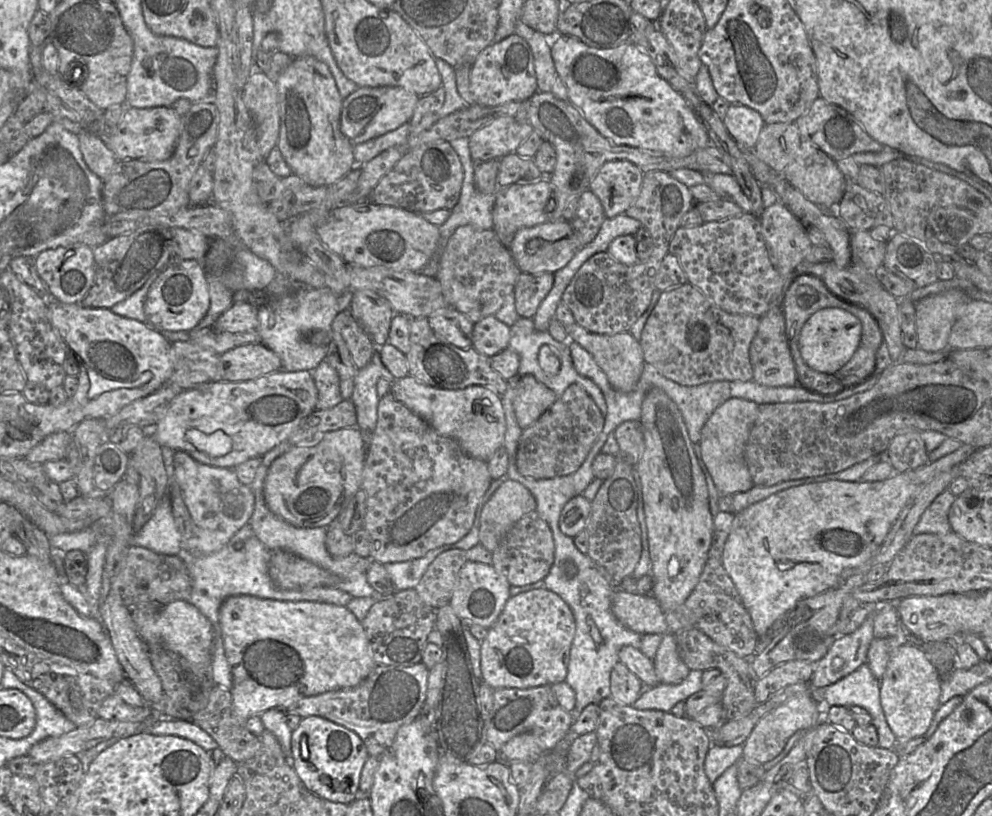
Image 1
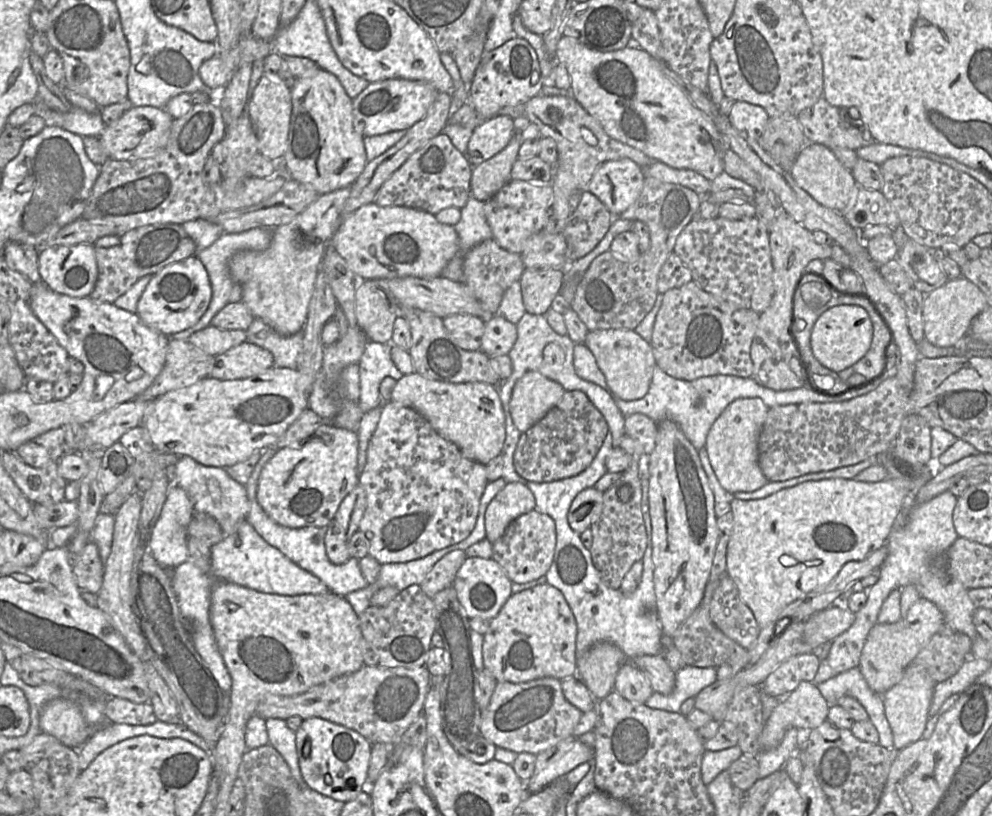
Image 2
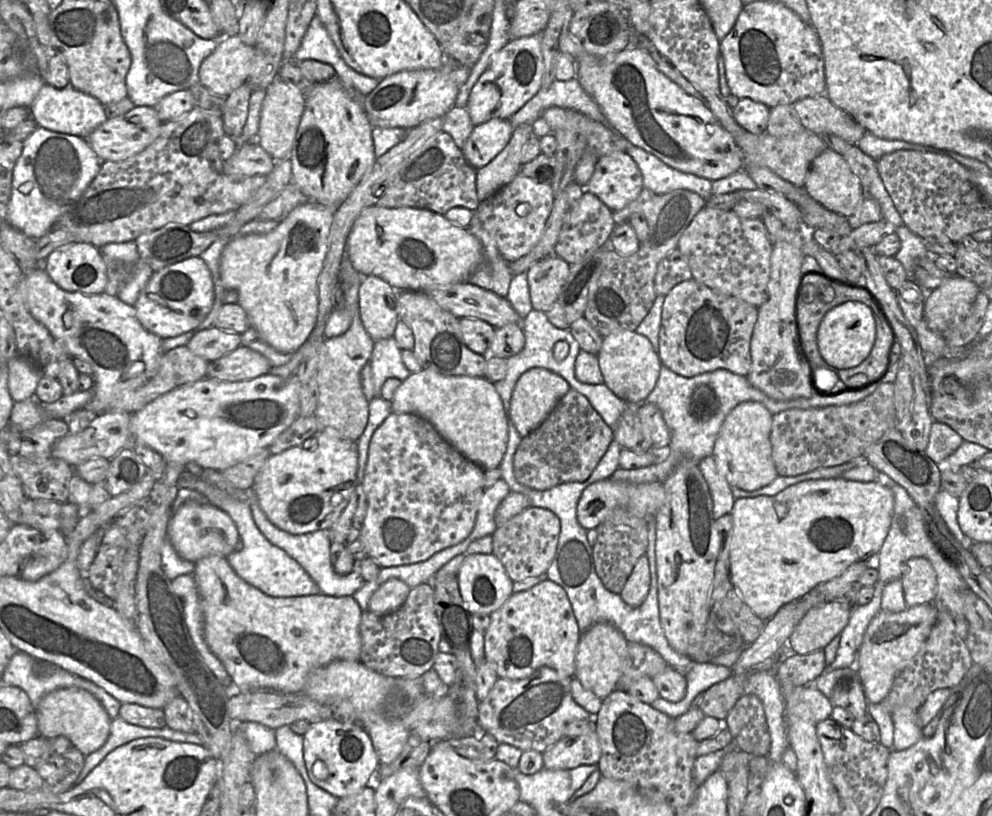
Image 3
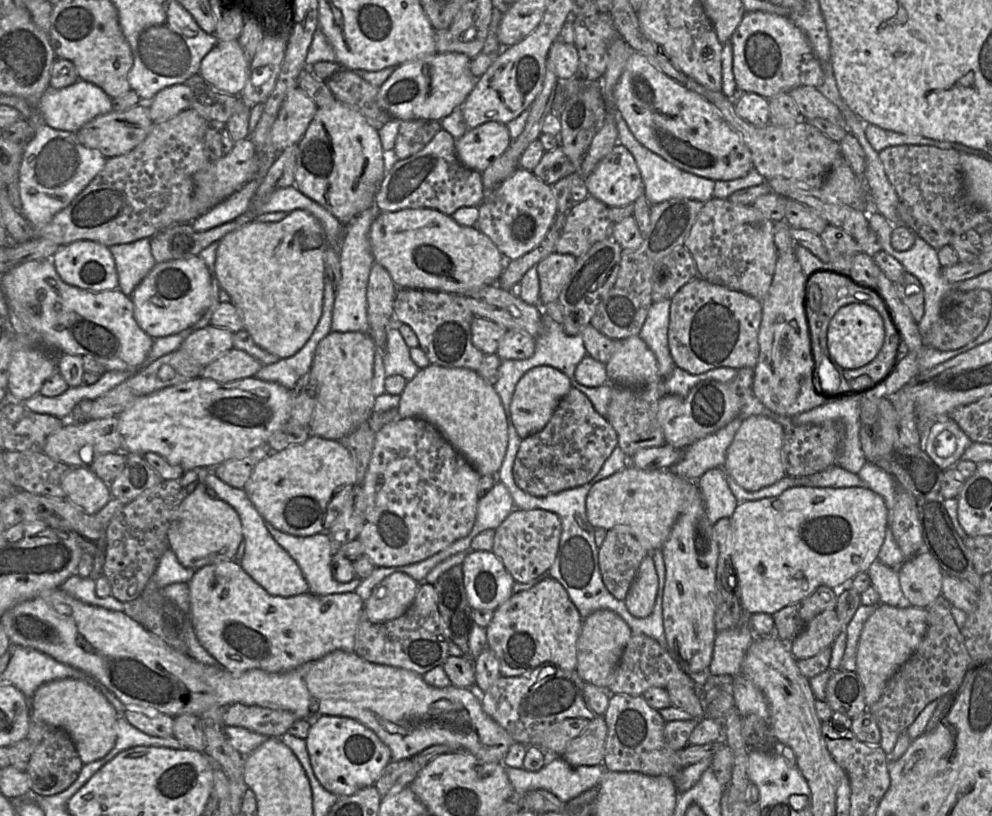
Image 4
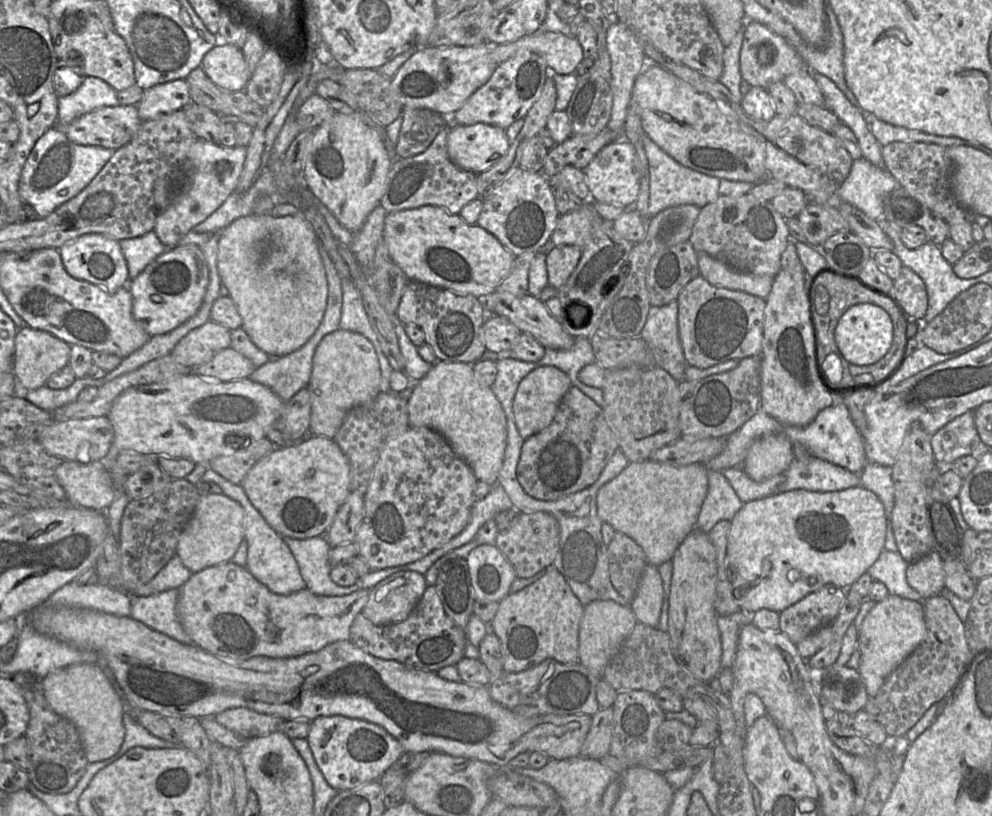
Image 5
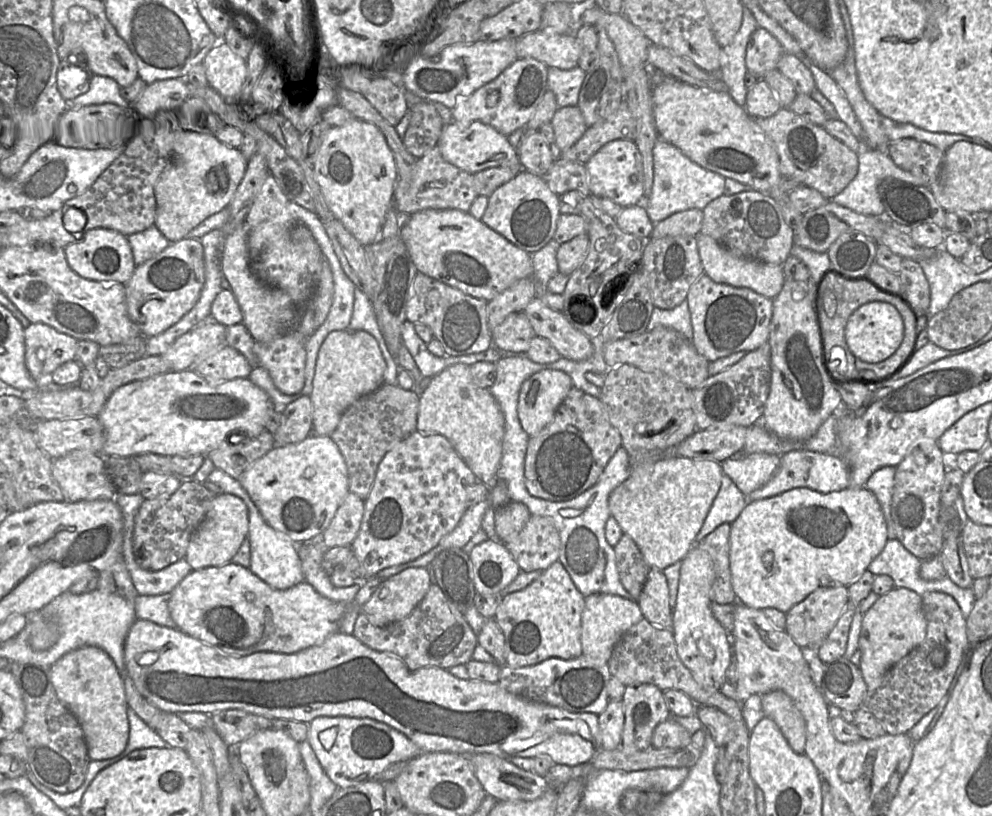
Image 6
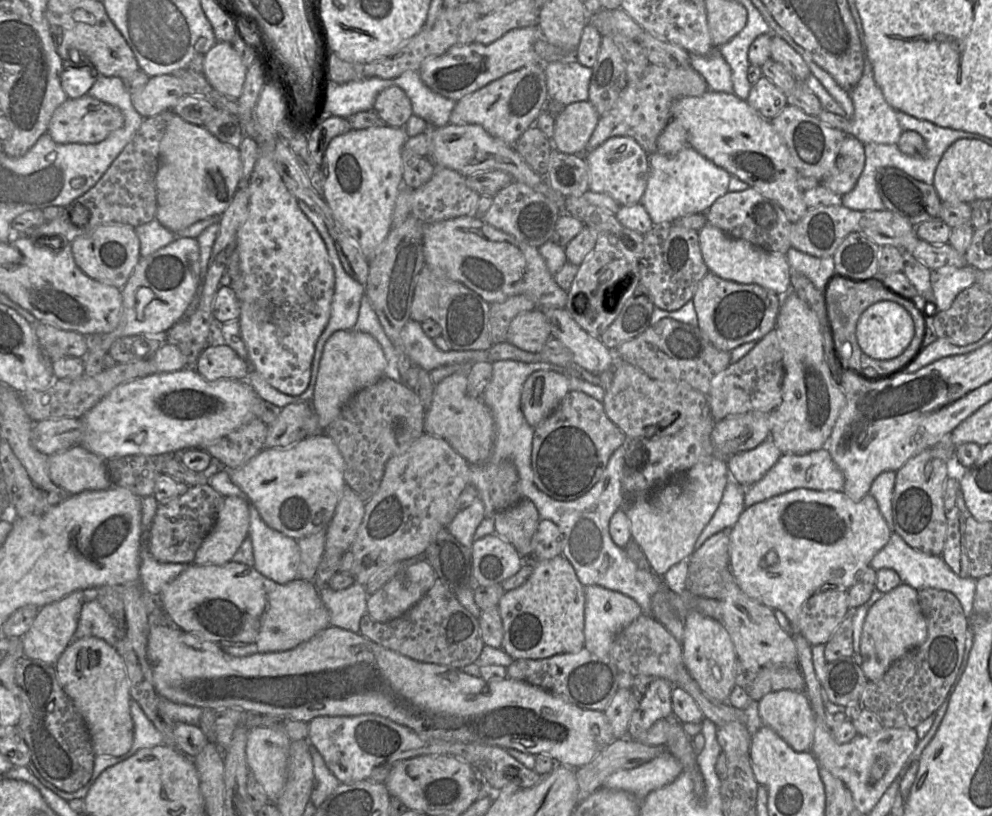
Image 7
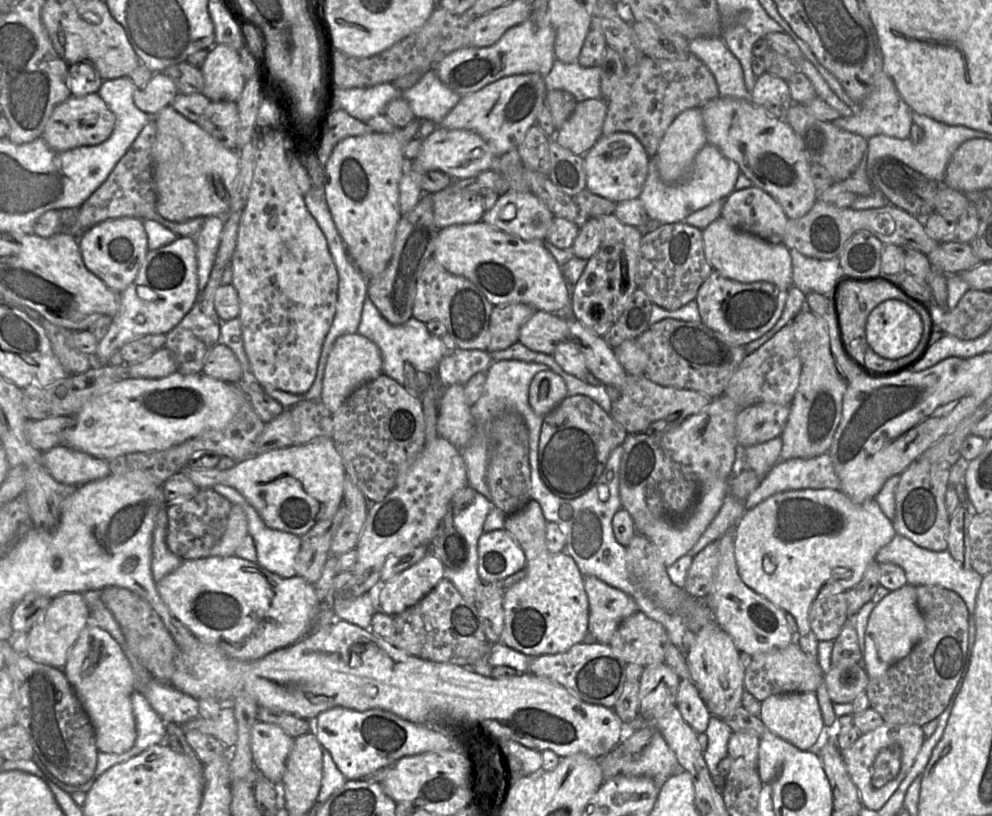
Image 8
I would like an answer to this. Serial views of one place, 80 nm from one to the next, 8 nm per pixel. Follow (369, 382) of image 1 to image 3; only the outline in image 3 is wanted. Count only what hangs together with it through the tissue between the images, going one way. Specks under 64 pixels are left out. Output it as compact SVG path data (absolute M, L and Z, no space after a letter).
M393 336L375 341L369 364L377 396L380 396L380 390L388 378L403 381L411 374L403 363L401 349Z

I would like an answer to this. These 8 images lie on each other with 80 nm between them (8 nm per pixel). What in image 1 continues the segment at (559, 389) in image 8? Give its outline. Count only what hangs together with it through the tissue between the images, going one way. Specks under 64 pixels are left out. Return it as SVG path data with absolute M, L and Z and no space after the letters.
M525 375L516 391L513 409L522 430L532 425L555 401L555 393L537 381L532 375Z

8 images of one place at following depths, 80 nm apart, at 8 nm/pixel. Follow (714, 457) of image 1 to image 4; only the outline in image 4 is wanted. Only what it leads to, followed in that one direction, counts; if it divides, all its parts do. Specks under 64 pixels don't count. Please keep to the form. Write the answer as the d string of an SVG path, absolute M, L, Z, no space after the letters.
M753 415L744 419L727 449L723 469L747 491L758 491L786 476L782 463L784 428L773 419Z

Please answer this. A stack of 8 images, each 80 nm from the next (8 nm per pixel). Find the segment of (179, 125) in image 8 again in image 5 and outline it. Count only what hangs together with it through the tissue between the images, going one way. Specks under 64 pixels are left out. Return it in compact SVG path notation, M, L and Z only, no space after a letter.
M198 138L190 147L188 165L179 190L170 204L157 216L154 232L159 240L171 248L197 224L217 210L238 185L247 156L247 147L224 147Z

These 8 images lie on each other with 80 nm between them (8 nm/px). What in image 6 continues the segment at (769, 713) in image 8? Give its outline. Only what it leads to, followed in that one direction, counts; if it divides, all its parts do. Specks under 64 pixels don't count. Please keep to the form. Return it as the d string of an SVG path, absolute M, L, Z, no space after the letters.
M776 690L762 695L761 700L764 715L777 724L793 751L803 754L806 723L792 699L783 691Z

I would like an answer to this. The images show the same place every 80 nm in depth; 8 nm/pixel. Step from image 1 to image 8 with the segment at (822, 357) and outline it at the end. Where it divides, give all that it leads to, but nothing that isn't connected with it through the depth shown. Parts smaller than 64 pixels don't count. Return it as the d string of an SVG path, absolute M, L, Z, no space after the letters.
M885 300L869 314L865 326L865 340L868 348L881 358L899 359L916 348L922 332L923 323L917 308L902 300Z

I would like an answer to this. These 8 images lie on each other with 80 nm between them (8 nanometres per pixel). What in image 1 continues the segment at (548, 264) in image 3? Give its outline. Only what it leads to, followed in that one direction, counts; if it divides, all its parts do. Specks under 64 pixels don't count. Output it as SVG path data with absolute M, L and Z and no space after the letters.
M520 273L513 291L516 311L521 318L533 318L554 284L554 273Z

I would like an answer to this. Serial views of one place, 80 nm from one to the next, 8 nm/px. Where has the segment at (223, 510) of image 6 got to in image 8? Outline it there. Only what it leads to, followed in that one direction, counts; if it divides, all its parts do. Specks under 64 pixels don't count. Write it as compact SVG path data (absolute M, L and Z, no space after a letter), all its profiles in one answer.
M232 505L228 516L226 529L218 541L211 549L211 557L229 557L235 551L248 534L248 522L245 512L239 505Z

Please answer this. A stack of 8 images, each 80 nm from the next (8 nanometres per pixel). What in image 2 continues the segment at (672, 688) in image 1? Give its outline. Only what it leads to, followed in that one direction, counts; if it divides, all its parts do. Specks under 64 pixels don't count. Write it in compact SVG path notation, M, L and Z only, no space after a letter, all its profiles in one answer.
M685 665L676 672L675 686L670 694L653 692L644 704L652 709L679 713L686 699L695 697L703 688L717 681L716 669Z

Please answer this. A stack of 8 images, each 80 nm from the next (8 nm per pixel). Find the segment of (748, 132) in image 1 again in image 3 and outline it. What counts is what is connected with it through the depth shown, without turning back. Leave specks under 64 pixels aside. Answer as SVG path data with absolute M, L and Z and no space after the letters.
M742 98L732 109L732 116L737 124L752 134L766 131L770 108L763 103Z

